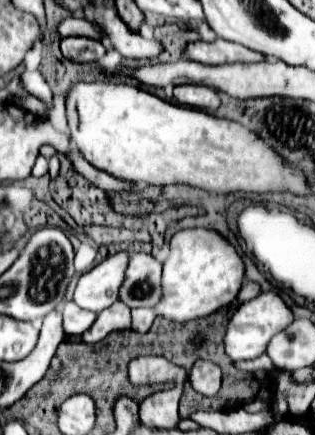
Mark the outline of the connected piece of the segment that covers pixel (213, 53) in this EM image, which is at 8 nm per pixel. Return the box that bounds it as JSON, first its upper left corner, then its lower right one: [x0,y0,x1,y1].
[185,39,265,65]

